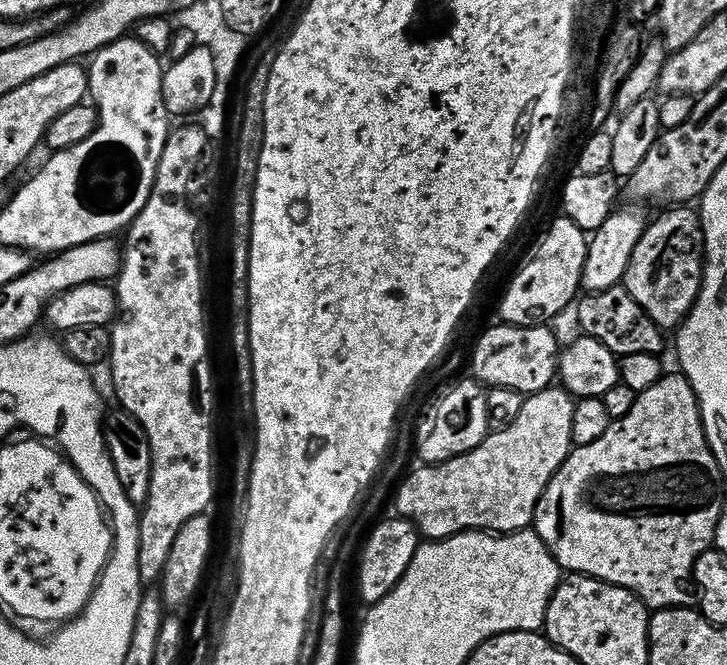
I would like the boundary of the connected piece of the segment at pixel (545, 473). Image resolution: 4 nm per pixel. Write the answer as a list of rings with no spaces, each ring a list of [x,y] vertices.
[[[560,386],[533,392],[525,399],[522,410],[518,410],[514,422],[489,431],[479,446],[468,451],[472,458],[466,462],[466,478],[476,480],[472,484],[472,498],[476,502],[484,500],[484,510],[480,510],[482,530],[493,534],[518,532],[533,523],[540,495],[573,447],[570,434],[573,403],[573,397]]]

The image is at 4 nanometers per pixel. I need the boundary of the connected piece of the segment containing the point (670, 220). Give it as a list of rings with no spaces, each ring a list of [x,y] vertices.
[[[688,206],[669,208],[672,209],[657,220],[647,221],[642,238],[638,238],[638,246],[634,246],[634,254],[630,254],[622,281],[634,302],[638,302],[662,330],[683,324],[698,298],[704,277],[704,232],[700,229],[699,215],[693,209],[691,212]]]

